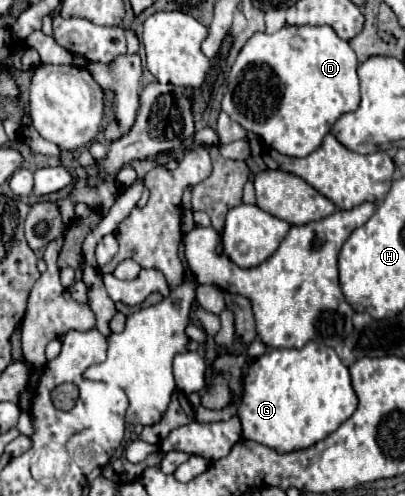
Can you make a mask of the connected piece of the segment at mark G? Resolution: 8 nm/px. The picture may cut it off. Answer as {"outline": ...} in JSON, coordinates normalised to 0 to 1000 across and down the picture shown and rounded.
{"outline":[[[765,688],[746,704],[667,704],[647,720],[617,728],[602,760],[602,792],[588,821],[588,841],[598,849],[602,885],[637,889],[686,913],[721,913],[736,905],[760,905],[765,897],[805,885],[879,829],[879,821],[884,800],[869,784],[859,740],[844,736],[825,704]]]}

